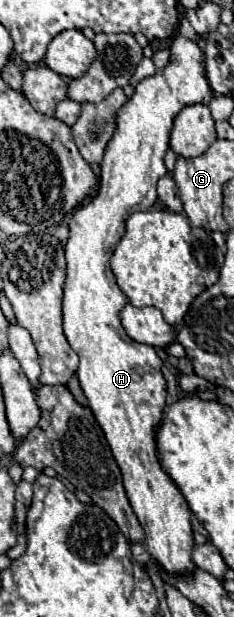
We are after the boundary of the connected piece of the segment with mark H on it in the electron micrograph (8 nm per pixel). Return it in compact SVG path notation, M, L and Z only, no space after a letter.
M175 35L169 49L169 65L161 73L139 81L133 97L117 111L117 129L105 147L97 195L69 217L63 331L71 349L79 355L77 379L121 469L129 503L145 531L145 547L165 571L183 573L195 567L191 561L193 533L189 505L165 473L155 441L167 397L167 383L161 373L163 363L151 345L119 335L123 333L119 315L127 297L117 287L109 269L109 257L125 233L125 219L135 211L151 209L157 201L157 181L167 175L163 159L169 149L173 119L187 105L207 105L213 99L205 77L201 45Z

